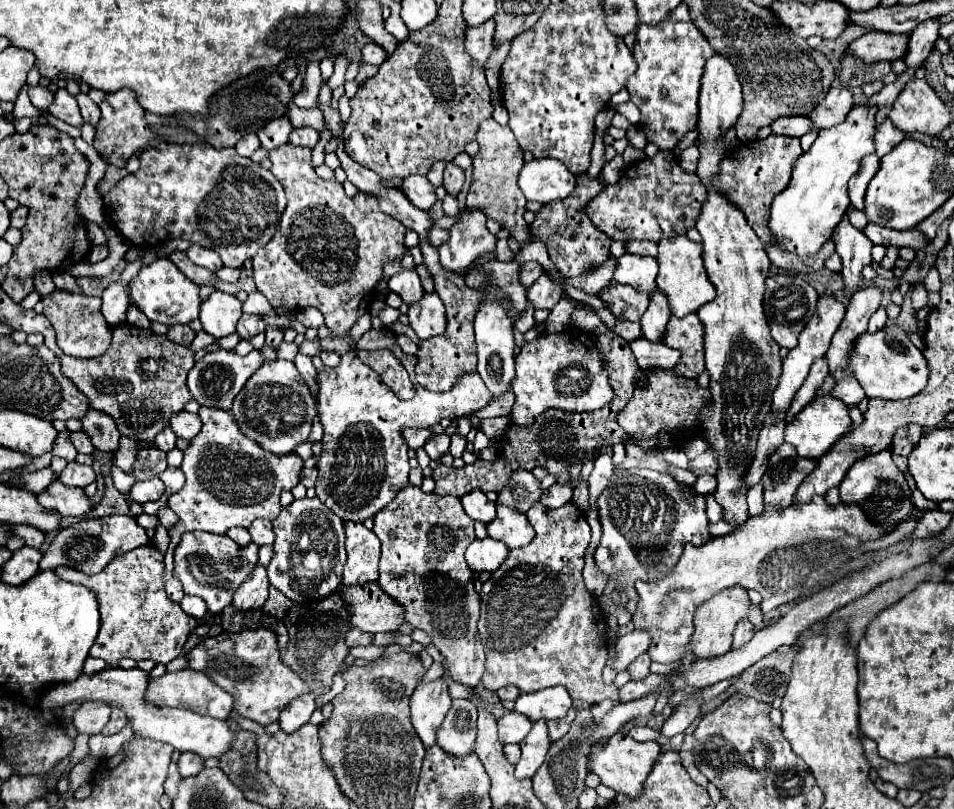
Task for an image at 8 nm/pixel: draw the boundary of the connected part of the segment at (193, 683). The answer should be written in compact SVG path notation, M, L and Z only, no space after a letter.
M185 668L179 672L167 672L159 678L151 678L149 688L145 692L145 700L153 706L171 706L171 708L183 706L197 714L207 714L207 716L221 718L221 720L229 718L229 712L233 708L233 696L227 694L223 688L219 688L207 674L197 672L193 668Z

